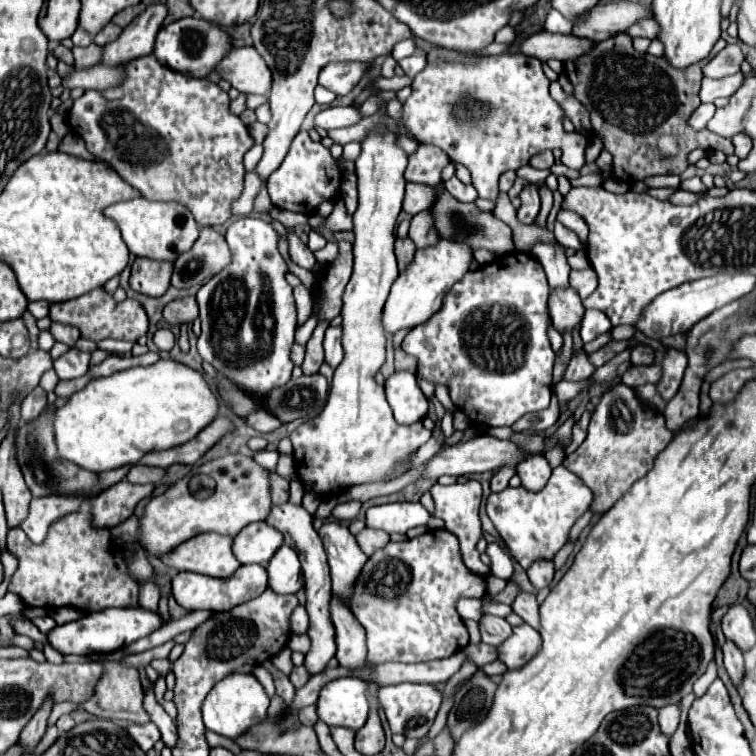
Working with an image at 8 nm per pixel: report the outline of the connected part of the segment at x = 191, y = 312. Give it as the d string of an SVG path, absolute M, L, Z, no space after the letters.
M195 296L175 299L173 303L167 303L163 309L163 319L171 325L185 325L192 323L199 316L199 307Z

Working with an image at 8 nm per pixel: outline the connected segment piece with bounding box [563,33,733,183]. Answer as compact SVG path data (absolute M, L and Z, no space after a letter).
M619 33L607 41L597 43L587 55L579 57L577 61L565 63L565 75L573 85L575 97L583 103L583 107L591 115L593 131L603 135L605 149L613 155L613 177L625 183L643 181L653 175L681 175L687 169L687 155L693 149L709 149L709 151L723 151L725 155L733 155L731 139L713 135L707 129L695 131L687 119L699 107L699 87L701 87L701 67L705 63L693 63L687 69L675 69L667 57L655 57L649 53L639 53L633 47L633 39L627 33Z

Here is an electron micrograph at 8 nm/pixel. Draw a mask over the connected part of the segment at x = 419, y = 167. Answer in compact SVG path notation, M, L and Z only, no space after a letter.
M419 143L417 151L413 155L409 155L409 165L407 165L403 177L405 177L405 181L411 181L411 183L423 183L423 185L437 187L443 183L441 171L449 163L451 163L449 155L443 153L439 147Z

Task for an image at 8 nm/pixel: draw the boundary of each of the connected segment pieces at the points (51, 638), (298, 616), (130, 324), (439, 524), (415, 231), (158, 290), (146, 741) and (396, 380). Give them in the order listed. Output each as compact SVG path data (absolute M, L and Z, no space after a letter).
M137 607L137 609L103 609L97 613L87 613L77 621L57 625L55 629L51 629L51 633L47 633L47 641L61 655L69 655L69 653L87 655L89 649L95 653L113 653L117 649L131 645L133 641L137 641L141 637L147 637L157 627L161 627L161 615L151 613L143 607Z
M297 605L297 609L289 617L289 631L291 633L307 633L307 625L309 625L307 611L303 605Z
M95 289L93 293L81 295L73 301L63 301L63 303L53 303L49 309L49 317L55 323L63 323L63 325L73 325L81 331L83 339L91 339L91 341L101 341L101 339L123 339L123 341L137 341L141 335L147 333L149 327L149 319L147 313L143 311L141 303L135 299L125 299L121 303L117 303L113 299L113 295L105 293L103 289Z
M387 503L367 511L367 527L387 533L407 533L411 527L426 526L428 529L443 529L443 520L433 517L421 503Z
M421 211L421 213L417 213L417 215L411 219L409 237L415 241L417 249L423 249L423 247L427 247L427 245L435 245L435 241L439 241L439 233L437 233L437 229L435 229L431 211Z
M135 259L131 265L129 287L147 297L161 297L169 289L173 265L149 259Z
M147 723L147 725L129 725L127 731L129 731L129 735L137 741L137 745L139 745L143 751L153 749L153 745L161 739L159 729L157 729L153 723Z
M395 371L385 381L385 393L397 423L409 425L409 423L421 421L427 415L427 397L417 385L417 379L413 373Z

